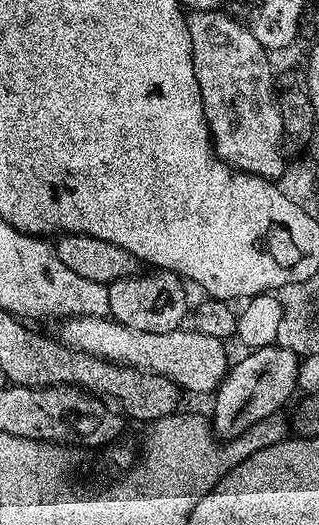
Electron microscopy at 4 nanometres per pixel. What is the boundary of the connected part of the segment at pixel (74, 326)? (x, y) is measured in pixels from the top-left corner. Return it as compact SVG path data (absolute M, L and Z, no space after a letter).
M102 315L68 317L59 327L58 338L67 347L108 359L112 363L122 363L125 367L137 367L140 371L161 375L174 381L185 392L197 391L200 395L207 391L215 392L230 368L230 359L228 361L228 355L224 352L225 340L206 336L195 329L142 333L142 329L130 329L117 323L115 319Z

